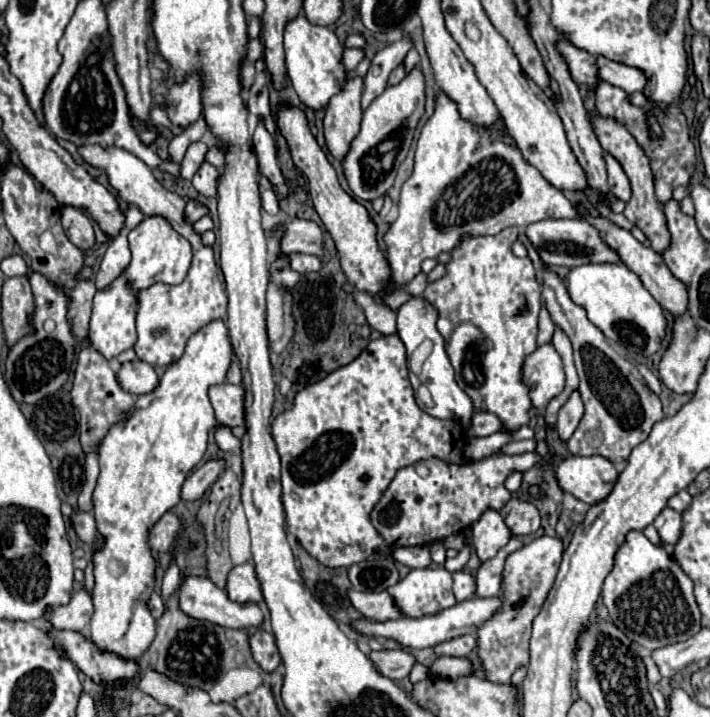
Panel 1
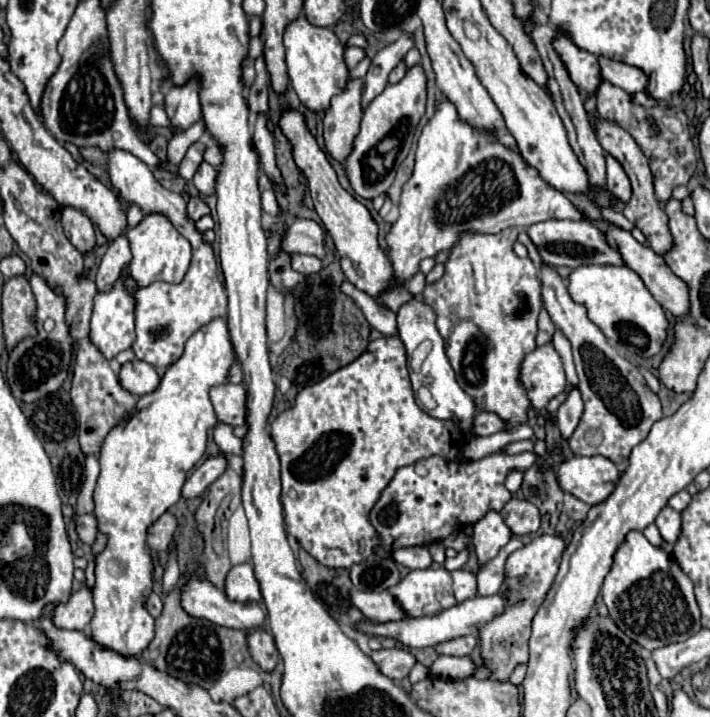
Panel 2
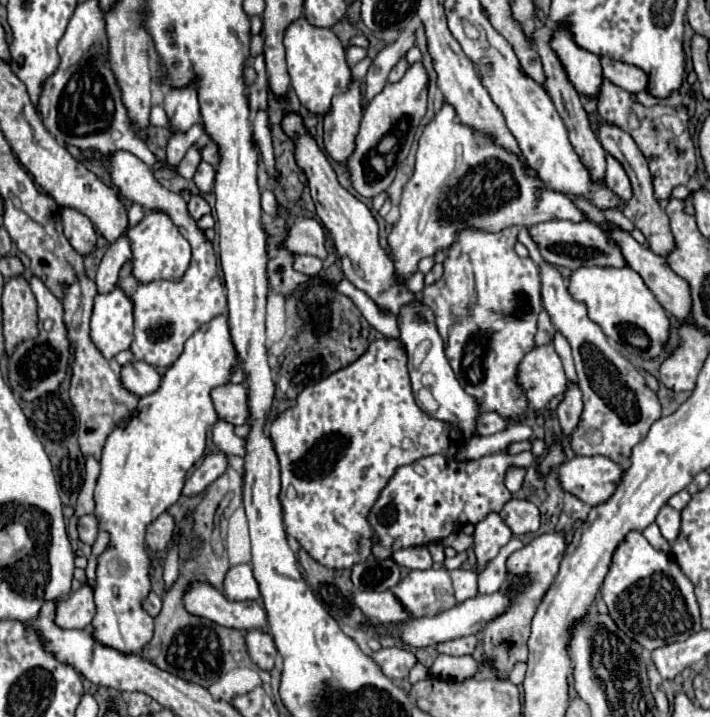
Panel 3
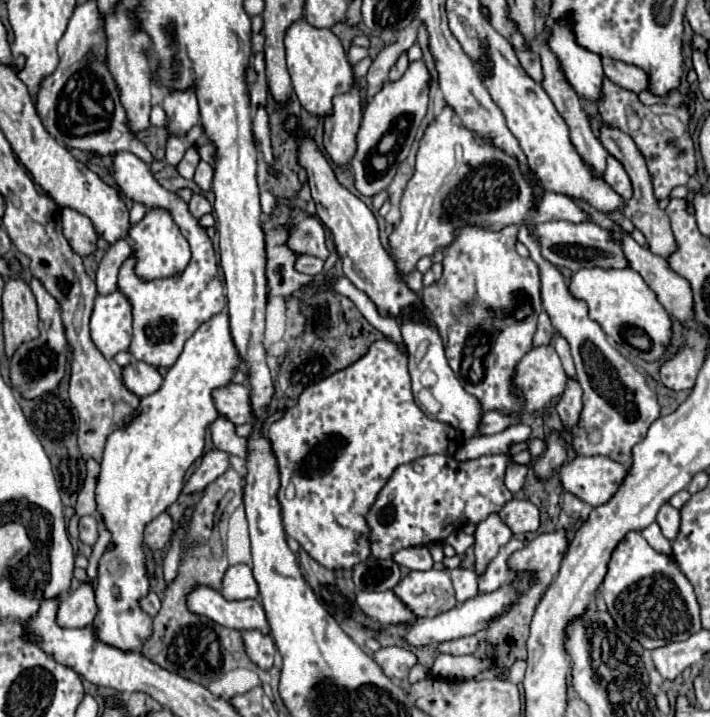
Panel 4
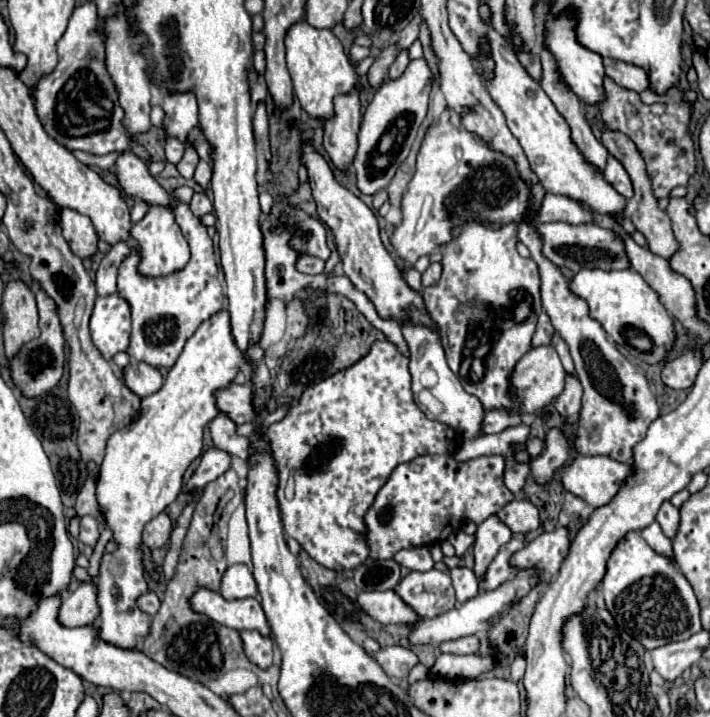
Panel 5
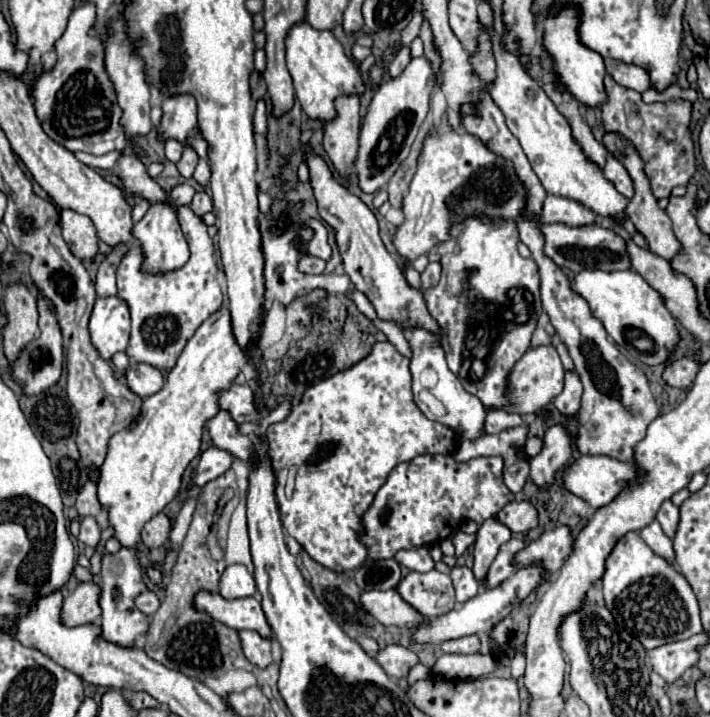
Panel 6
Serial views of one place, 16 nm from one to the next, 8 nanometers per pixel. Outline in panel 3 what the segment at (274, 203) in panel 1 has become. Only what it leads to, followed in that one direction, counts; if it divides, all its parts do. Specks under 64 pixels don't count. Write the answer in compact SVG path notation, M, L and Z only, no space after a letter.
M266 190L266 192L262 192L262 210L266 212L266 214L270 214L270 216L274 216L276 214L278 208L278 202L276 198L274 198L274 192L272 190Z

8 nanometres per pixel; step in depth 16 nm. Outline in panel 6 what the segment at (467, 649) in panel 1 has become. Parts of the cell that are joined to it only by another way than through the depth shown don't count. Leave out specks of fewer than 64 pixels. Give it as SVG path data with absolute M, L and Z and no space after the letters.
M464 636L458 640L442 642L440 648L442 652L448 652L448 654L476 654L480 650L480 640L478 636Z

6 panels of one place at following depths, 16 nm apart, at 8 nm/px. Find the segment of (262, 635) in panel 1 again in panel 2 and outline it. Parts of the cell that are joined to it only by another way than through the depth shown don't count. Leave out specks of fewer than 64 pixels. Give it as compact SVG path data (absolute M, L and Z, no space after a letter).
M256 630L248 634L248 648L254 658L254 662L266 670L272 672L278 664L278 648L274 644L274 636L266 630Z

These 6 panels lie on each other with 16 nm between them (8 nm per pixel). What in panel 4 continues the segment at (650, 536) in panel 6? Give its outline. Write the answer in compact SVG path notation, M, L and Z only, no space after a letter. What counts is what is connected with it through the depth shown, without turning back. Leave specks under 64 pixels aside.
M654 522L654 524L650 524L648 528L644 528L642 530L642 536L648 540L648 544L654 548L654 550L658 550L658 552L664 552L664 554L672 554L672 544L662 536L662 532L660 532L660 528L658 528L658 524Z

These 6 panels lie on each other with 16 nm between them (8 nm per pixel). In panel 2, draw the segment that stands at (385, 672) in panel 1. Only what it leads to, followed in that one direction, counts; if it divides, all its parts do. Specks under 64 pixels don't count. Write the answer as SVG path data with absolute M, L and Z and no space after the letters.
M392 648L392 650L378 650L372 652L370 658L380 668L380 672L392 680L402 680L410 674L412 666L416 664L416 658L404 650L404 648Z

